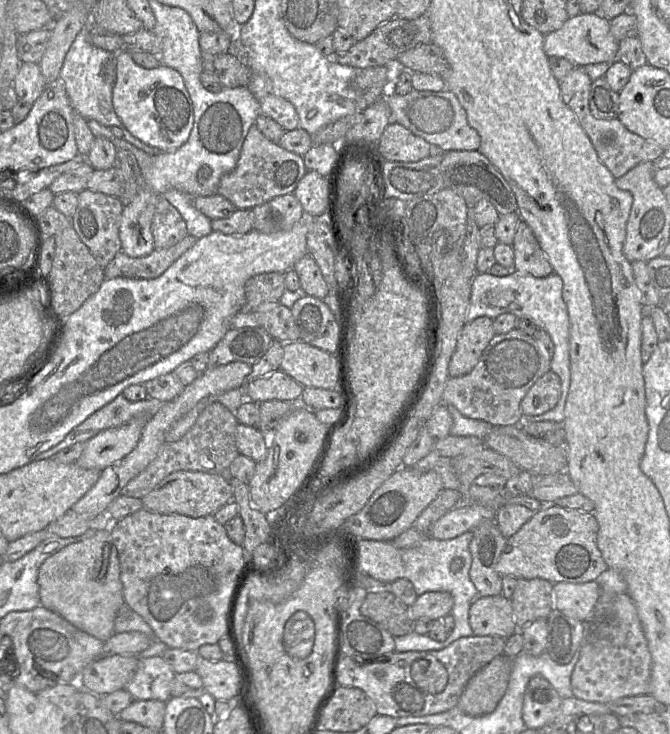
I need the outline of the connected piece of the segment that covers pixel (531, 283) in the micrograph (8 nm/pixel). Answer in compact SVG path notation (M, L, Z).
M513 272L504 277L496 277L488 273L477 273L471 281L469 307L465 316L465 323L478 317L487 316L495 319L503 313L512 313L518 318L527 318L534 322L539 329L545 330L554 344L550 370L557 374L561 382L561 395L556 406L543 413L549 414L563 401L562 416L571 381L569 357L569 316L567 306L562 297L563 281L554 272L544 278L537 278L528 273Z

